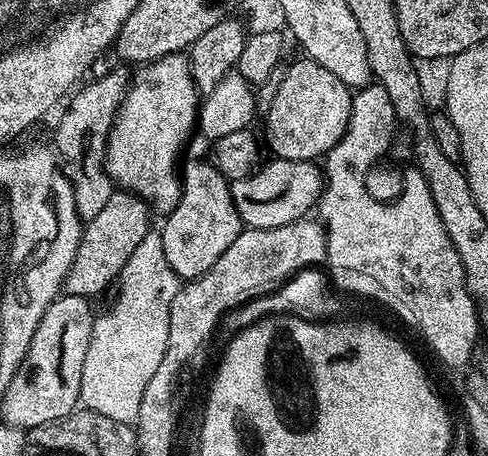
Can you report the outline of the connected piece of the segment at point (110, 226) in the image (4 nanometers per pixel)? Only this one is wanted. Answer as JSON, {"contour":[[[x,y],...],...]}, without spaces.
{"contour":[[[113,191],[111,198],[107,198],[107,206],[103,206],[103,211],[95,214],[95,218],[84,225],[75,262],[65,279],[64,295],[94,298],[109,283],[112,285],[123,266],[126,266],[127,258],[134,253],[135,246],[151,230],[149,216],[151,217],[151,209],[140,197],[129,191]]]}

